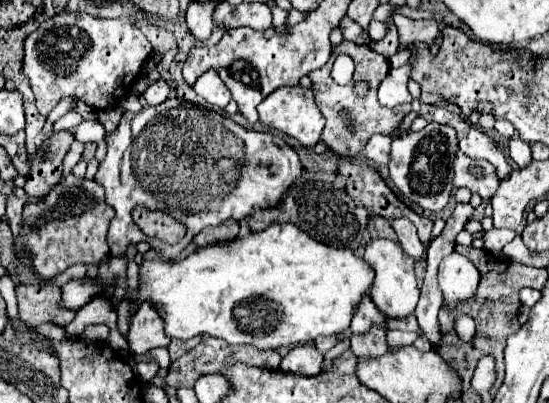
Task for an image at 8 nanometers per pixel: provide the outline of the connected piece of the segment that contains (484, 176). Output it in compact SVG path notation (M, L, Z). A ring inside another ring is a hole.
M456 152L454 162L454 188L468 188L472 194L478 194L482 200L490 200L500 180L496 176L496 168L490 162L468 158L466 154Z

